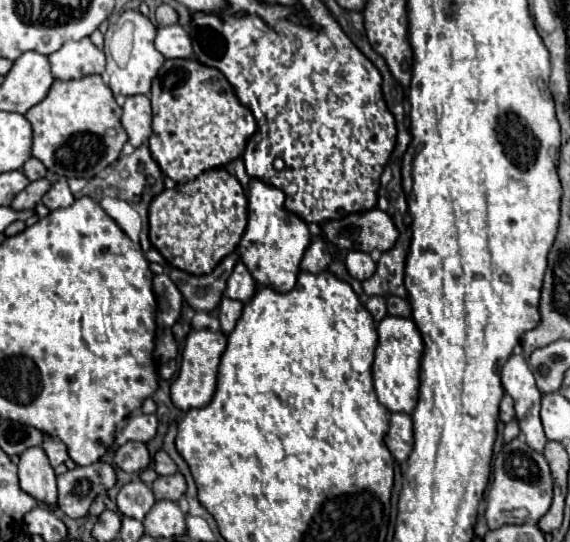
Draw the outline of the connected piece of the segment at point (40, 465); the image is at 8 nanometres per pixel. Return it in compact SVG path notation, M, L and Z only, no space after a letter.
M41 447L27 449L19 459L19 485L39 501L57 503L57 483L53 467Z

